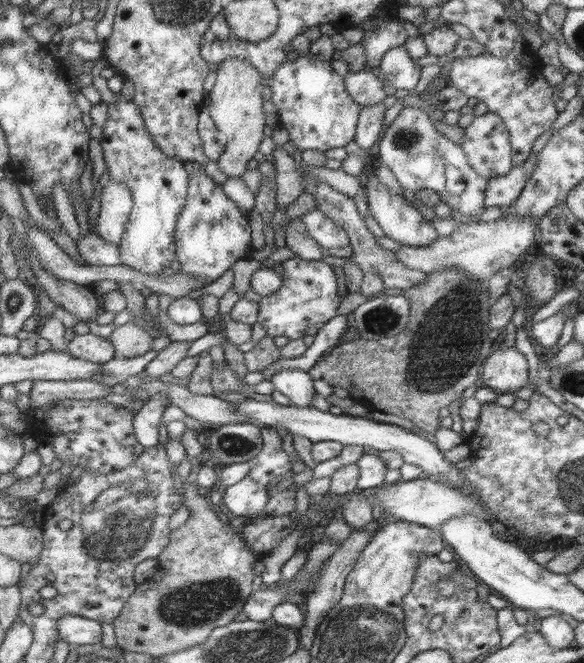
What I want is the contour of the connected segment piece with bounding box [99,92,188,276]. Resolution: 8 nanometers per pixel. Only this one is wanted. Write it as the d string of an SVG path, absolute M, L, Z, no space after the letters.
M121 92L115 93L114 96L115 100L112 103L103 102L107 105L107 120L101 126L99 140L109 179L125 183L127 189L131 191L131 199L133 199L133 207L118 245L120 264L130 266L130 268L148 276L159 276L162 270L169 267L169 263L174 260L174 231L177 216L186 201L188 174L183 166L183 161L165 156L153 142L143 126L139 108L133 102L133 98L124 98Z

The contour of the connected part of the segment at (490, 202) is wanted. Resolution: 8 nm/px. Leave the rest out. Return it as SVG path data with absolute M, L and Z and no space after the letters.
M530 153L523 164L512 166L507 174L487 179L483 192L484 209L497 206L500 208L514 204L527 179L537 165L537 156Z

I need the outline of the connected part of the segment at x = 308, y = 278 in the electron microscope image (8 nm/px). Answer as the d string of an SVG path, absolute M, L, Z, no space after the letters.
M293 258L279 263L279 266L281 287L274 294L259 300L256 321L271 338L284 335L288 340L301 339L306 328L319 328L335 316L337 306L341 303L337 296L337 278L331 264Z

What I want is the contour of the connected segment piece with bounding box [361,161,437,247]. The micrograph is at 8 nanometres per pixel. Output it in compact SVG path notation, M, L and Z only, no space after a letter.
M368 161L364 165L365 185L361 191L365 194L368 205L367 214L370 214L375 222L385 233L385 237L407 247L425 247L431 245L436 239L437 234L430 222L423 220L410 202L407 202L403 196L393 194L385 185L381 184L374 175L375 167Z

